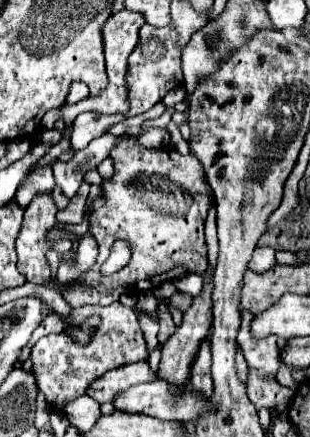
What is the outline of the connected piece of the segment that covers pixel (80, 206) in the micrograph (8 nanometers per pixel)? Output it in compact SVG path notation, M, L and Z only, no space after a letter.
M85 182L81 184L79 192L75 198L71 198L69 206L65 210L59 210L57 214L57 220L63 222L63 224L73 224L73 226L83 226L85 224L85 198L89 194L89 188L85 188Z

